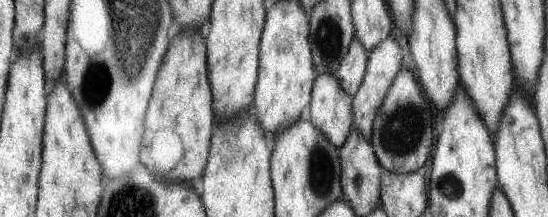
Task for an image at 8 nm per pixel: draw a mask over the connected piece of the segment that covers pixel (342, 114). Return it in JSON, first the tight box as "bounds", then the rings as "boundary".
{"bounds":[309,73,352,147],"boundary":[[[320,73],[312,82],[311,98],[309,101],[310,123],[320,129],[334,147],[342,147],[342,143],[346,141],[350,129],[352,129],[352,108],[351,99],[340,89],[338,81],[333,75],[328,73]]]}

